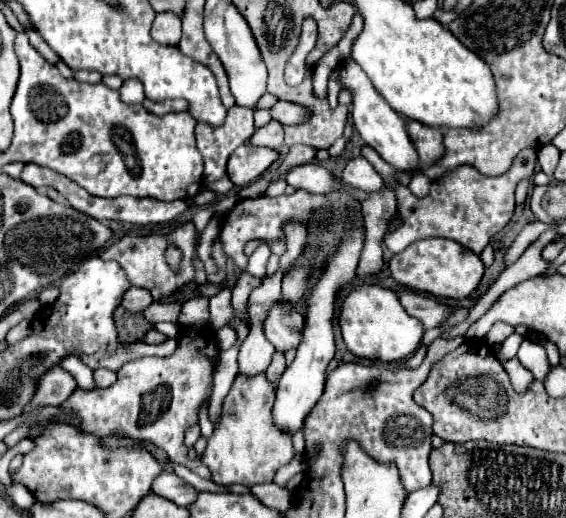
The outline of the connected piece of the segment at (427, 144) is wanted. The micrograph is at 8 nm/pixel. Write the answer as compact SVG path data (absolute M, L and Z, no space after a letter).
M406 122L408 134L416 146L416 152L420 156L422 166L430 166L444 154L442 146L442 130L436 130L436 126L420 126L418 122Z

